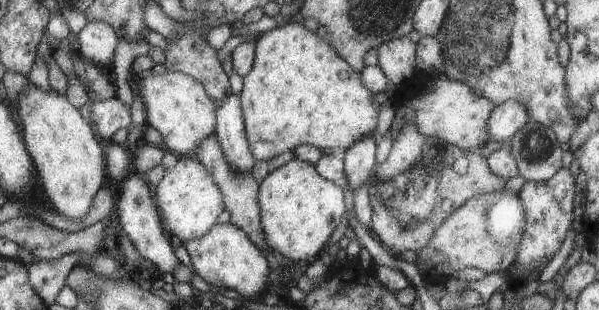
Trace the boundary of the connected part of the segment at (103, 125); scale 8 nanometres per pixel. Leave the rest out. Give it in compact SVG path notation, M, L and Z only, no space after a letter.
M116 96L103 101L93 101L90 106L90 116L96 132L105 141L110 140L110 136L118 128L127 128L130 125L129 106L124 106Z

